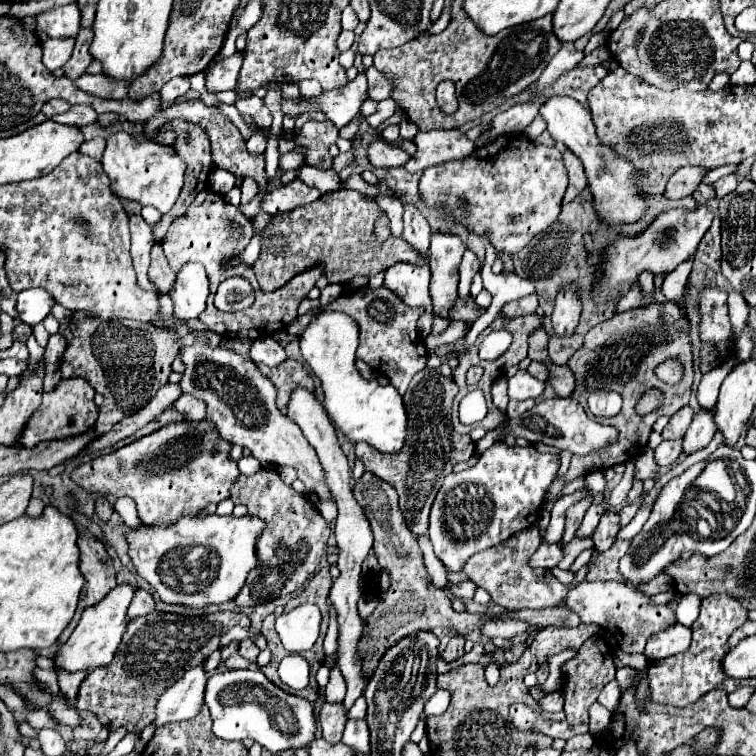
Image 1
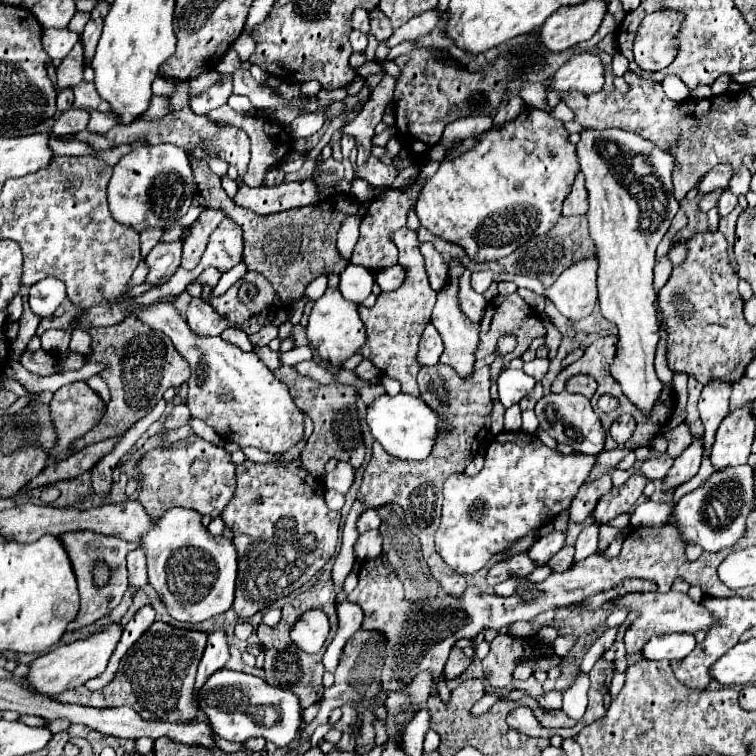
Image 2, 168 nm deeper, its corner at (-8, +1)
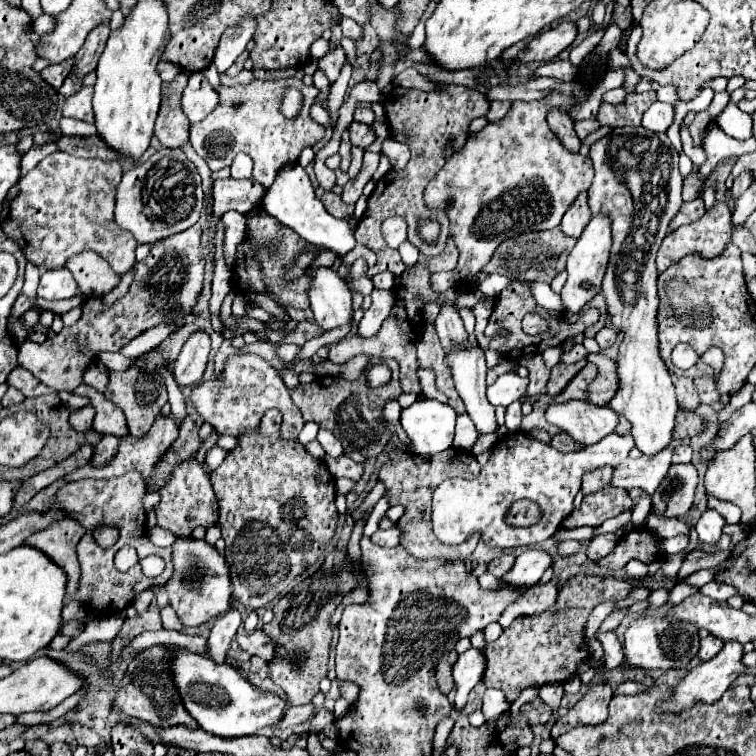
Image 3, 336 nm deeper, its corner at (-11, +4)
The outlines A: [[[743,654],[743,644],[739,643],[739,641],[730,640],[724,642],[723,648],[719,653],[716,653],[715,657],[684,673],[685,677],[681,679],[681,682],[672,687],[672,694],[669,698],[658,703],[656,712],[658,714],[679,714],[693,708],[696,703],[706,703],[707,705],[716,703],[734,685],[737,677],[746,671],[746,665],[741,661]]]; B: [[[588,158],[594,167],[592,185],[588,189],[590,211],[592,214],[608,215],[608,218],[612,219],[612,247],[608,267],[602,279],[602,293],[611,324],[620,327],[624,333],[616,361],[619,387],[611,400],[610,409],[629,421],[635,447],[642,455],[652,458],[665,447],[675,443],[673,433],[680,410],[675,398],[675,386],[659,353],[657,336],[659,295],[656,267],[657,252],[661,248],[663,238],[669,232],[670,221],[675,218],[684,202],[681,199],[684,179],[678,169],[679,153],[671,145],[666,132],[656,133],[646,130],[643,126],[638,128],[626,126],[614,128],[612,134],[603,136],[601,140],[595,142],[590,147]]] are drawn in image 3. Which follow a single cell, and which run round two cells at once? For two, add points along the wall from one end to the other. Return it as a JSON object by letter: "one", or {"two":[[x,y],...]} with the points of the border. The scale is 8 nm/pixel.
{"A":"one","B":"one"}

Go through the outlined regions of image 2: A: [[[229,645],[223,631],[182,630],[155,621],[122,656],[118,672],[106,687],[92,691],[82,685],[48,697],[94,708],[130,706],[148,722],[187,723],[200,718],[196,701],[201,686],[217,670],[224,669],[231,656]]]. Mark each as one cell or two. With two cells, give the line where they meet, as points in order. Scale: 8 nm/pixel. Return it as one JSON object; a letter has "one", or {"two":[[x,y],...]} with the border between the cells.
{"A":{"two":[[209,633],[203,653],[196,666],[192,691],[195,702]]}}

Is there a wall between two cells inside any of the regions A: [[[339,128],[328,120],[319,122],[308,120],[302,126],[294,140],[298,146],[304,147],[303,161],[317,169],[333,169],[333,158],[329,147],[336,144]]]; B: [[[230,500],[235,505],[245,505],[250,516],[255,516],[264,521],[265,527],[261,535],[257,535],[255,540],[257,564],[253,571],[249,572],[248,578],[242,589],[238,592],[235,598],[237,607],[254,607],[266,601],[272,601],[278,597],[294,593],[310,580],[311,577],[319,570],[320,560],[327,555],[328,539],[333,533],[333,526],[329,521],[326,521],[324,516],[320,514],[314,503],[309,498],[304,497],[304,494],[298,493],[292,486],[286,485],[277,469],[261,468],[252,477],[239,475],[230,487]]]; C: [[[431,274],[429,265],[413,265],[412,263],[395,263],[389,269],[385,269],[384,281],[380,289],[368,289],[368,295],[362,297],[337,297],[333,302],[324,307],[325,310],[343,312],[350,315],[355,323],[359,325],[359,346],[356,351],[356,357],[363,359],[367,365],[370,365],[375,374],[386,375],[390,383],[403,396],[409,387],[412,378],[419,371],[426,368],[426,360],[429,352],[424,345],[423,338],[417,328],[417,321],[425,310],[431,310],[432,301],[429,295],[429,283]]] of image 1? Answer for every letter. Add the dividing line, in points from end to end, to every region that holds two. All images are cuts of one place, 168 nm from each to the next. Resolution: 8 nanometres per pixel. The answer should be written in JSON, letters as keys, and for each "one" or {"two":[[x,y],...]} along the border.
{"A":"one","B":"one","C":{"two":[[382,286],[391,290],[405,303],[414,307],[421,306],[425,309]]}}

